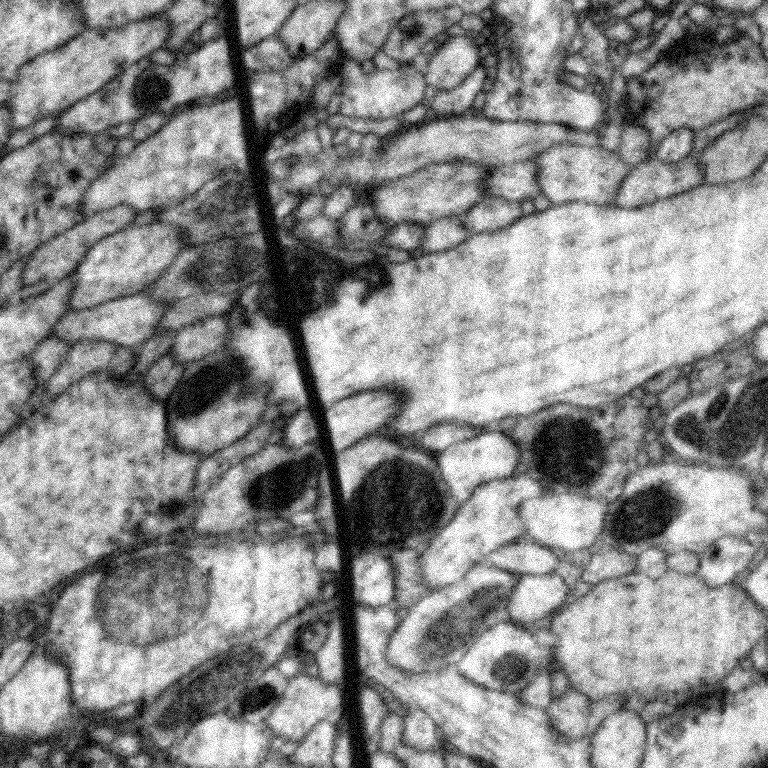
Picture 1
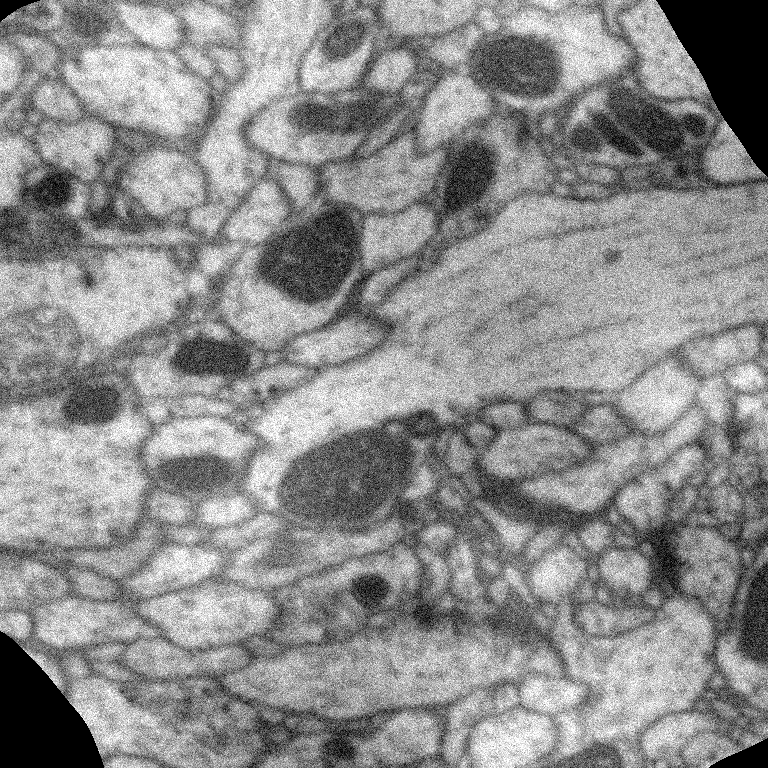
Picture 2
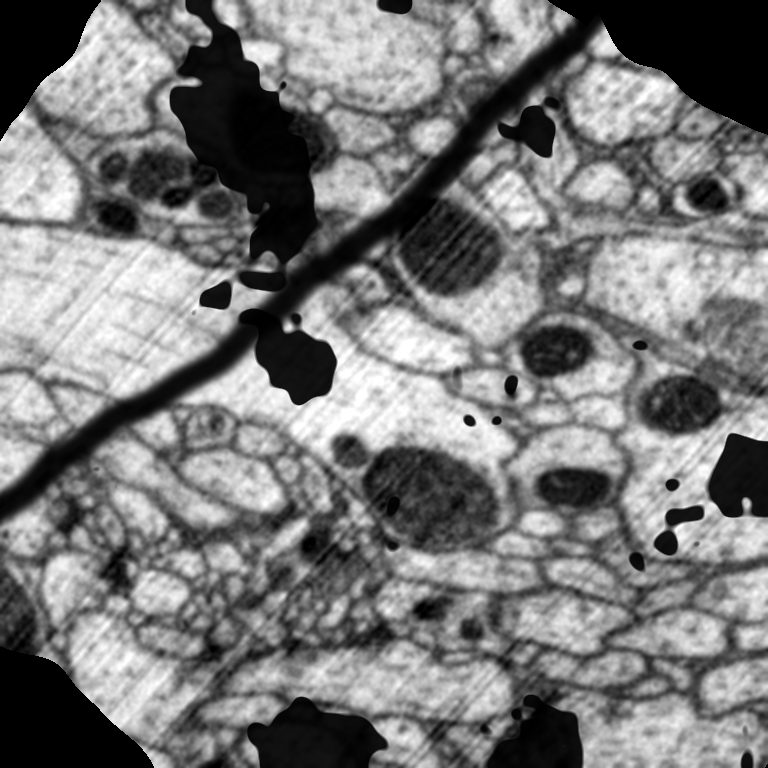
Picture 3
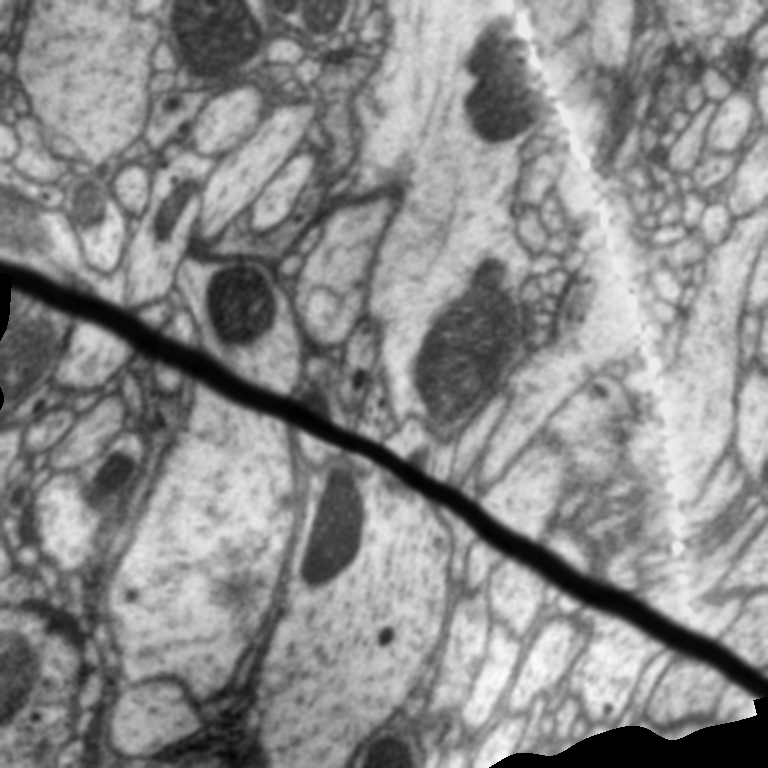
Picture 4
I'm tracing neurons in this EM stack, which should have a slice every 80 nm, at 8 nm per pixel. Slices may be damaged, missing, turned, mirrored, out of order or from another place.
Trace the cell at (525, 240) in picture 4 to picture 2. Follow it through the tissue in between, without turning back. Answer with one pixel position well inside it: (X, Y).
(459, 458)

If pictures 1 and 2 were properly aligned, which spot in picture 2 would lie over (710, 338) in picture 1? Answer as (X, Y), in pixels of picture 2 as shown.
(654, 203)

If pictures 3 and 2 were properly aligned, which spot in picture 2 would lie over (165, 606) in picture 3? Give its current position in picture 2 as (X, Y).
(629, 586)

